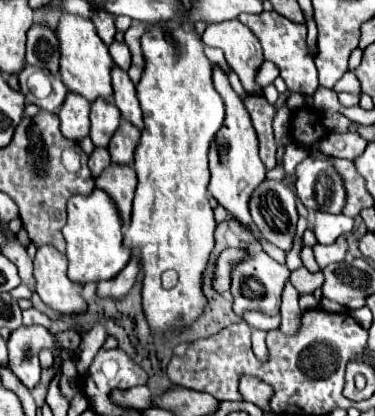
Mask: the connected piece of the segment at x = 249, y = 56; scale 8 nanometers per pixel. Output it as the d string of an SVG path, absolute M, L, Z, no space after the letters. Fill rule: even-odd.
M239 19L207 25L201 39L209 47L223 49L229 67L239 75L249 95L261 93L261 87L257 85L255 75L261 63L265 61L263 49L261 49L259 39Z

